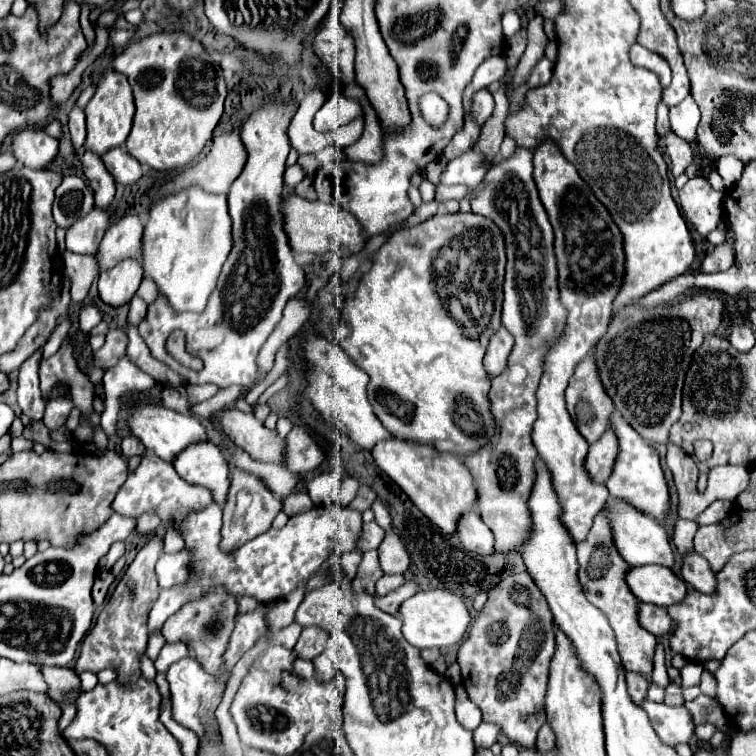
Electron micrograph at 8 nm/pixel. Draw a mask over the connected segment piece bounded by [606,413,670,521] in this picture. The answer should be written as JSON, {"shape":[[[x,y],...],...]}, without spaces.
{"shape":[[[620,413],[612,415],[612,427],[616,429],[616,435],[620,435],[620,457],[616,461],[616,469],[612,477],[606,481],[606,487],[610,491],[610,497],[622,499],[630,503],[634,509],[654,517],[656,521],[664,521],[666,513],[670,509],[670,493],[668,483],[664,477],[664,471],[660,467],[658,451],[646,443],[622,417]]]}

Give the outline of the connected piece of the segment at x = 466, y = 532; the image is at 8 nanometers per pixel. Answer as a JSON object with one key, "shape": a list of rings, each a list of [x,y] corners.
{"shape":[[[478,511],[466,513],[460,519],[458,525],[458,533],[456,533],[462,541],[462,545],[468,551],[474,551],[478,555],[492,555],[494,553],[494,539],[492,539],[492,531],[488,529],[488,525],[480,519]]]}

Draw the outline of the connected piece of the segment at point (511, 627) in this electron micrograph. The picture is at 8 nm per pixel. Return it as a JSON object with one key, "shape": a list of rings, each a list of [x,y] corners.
{"shape":[[[528,571],[502,579],[488,591],[484,609],[474,619],[468,639],[460,645],[458,665],[462,669],[462,681],[472,703],[482,711],[482,719],[488,723],[502,725],[504,735],[522,747],[534,747],[540,725],[546,721],[544,695],[548,687],[548,665],[554,653],[556,635],[553,630],[553,615],[548,611],[546,597],[536,587]]]}

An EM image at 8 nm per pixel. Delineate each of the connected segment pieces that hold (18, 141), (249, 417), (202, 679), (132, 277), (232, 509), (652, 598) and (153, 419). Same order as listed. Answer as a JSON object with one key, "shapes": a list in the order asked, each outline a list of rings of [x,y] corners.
{"shapes":[[[[40,127],[20,131],[14,137],[14,155],[30,169],[46,169],[58,155],[58,139],[50,137]]],[[[224,409],[220,423],[224,433],[230,435],[232,441],[252,459],[284,465],[284,439],[276,429],[264,427],[264,423],[252,413],[244,413],[240,409]]],[[[184,657],[176,663],[170,665],[166,679],[170,683],[170,693],[172,693],[172,713],[174,719],[192,729],[198,737],[202,737],[206,733],[206,727],[218,727],[218,721],[214,717],[214,711],[222,699],[222,685],[216,683],[216,679],[208,677],[208,673],[204,673],[204,669],[200,667],[200,663],[192,657]]],[[[126,259],[106,269],[98,277],[98,293],[100,299],[112,307],[124,305],[132,299],[138,285],[142,281],[142,267],[136,259]]],[[[232,469],[232,485],[228,491],[228,501],[224,505],[224,527],[222,527],[222,549],[236,549],[258,537],[260,533],[268,531],[274,517],[282,511],[280,499],[252,473],[242,469]]],[[[660,565],[632,567],[626,575],[626,583],[642,603],[652,603],[658,607],[680,603],[688,593],[686,583],[670,569],[664,569]]],[[[138,397],[138,401],[134,401],[130,405],[130,417],[128,417],[128,425],[130,425],[130,431],[134,437],[138,437],[146,449],[154,451],[160,459],[172,463],[176,459],[176,455],[180,451],[184,451],[188,445],[192,443],[202,443],[202,441],[208,441],[208,435],[206,435],[206,427],[194,419],[194,417],[188,417],[188,415],[180,415],[172,409],[166,409],[162,407],[160,403],[156,401],[148,401],[144,397]]]]}

